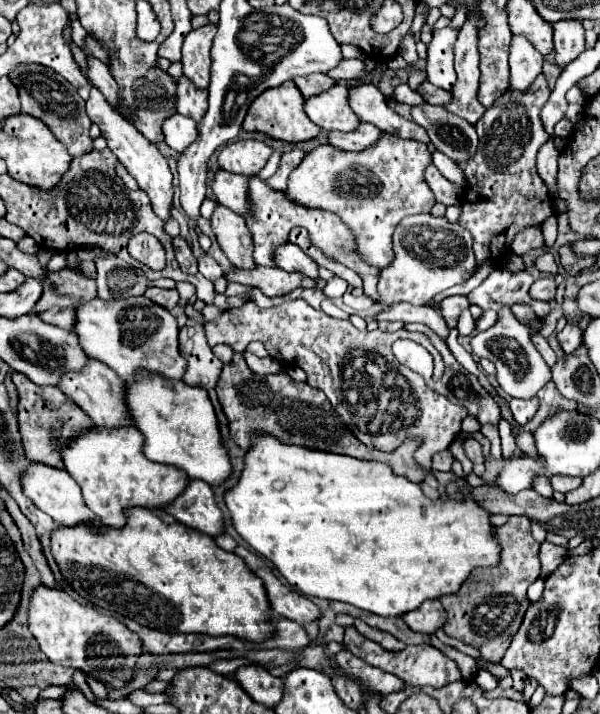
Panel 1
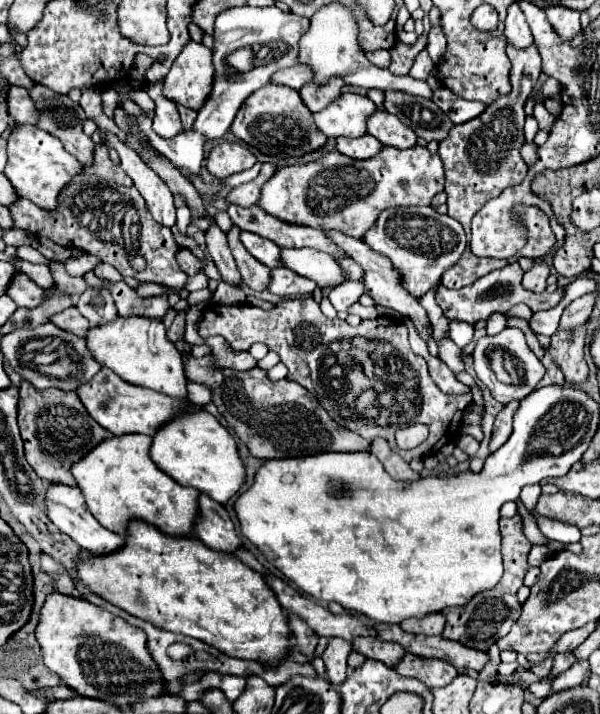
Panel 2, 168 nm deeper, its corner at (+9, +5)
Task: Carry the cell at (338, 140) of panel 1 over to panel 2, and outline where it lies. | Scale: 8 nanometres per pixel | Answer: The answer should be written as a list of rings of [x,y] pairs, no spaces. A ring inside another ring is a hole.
[[[366,134],[364,138],[338,138],[336,148],[338,152],[342,152],[348,158],[366,160],[366,158],[376,156],[384,146],[374,136]]]

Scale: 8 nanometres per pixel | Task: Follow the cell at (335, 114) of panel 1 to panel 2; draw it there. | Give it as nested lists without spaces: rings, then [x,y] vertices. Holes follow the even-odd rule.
[[[346,92],[328,108],[316,112],[314,120],[328,138],[360,138],[366,134],[366,122],[374,110],[376,106],[366,96]]]

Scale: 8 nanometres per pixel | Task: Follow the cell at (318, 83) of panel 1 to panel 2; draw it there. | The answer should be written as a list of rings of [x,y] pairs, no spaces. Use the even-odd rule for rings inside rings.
[[[334,78],[334,82],[326,84],[326,86],[314,86],[314,84],[304,84],[300,88],[300,96],[304,100],[304,104],[312,110],[312,112],[320,112],[324,110],[328,104],[334,102],[334,98],[338,98],[342,94],[342,80]]]

